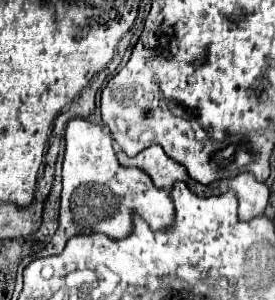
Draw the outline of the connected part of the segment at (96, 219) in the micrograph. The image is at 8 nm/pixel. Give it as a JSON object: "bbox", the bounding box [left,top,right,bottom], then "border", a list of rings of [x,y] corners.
{"bbox":[37,117,173,257],"border":[[[81,117],[71,119],[65,133],[59,229],[53,239],[37,253],[37,257],[61,253],[65,243],[79,233],[105,233],[109,237],[127,237],[131,233],[129,227],[133,211],[137,211],[151,225],[151,229],[163,229],[173,223],[173,203],[169,191],[157,189],[145,171],[119,165],[111,145],[111,137],[103,131],[101,125],[89,123]]]}

